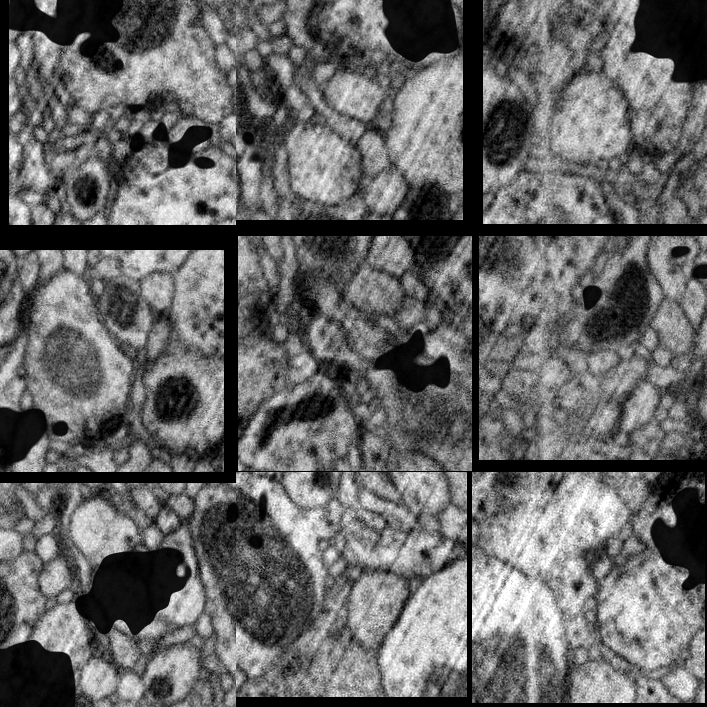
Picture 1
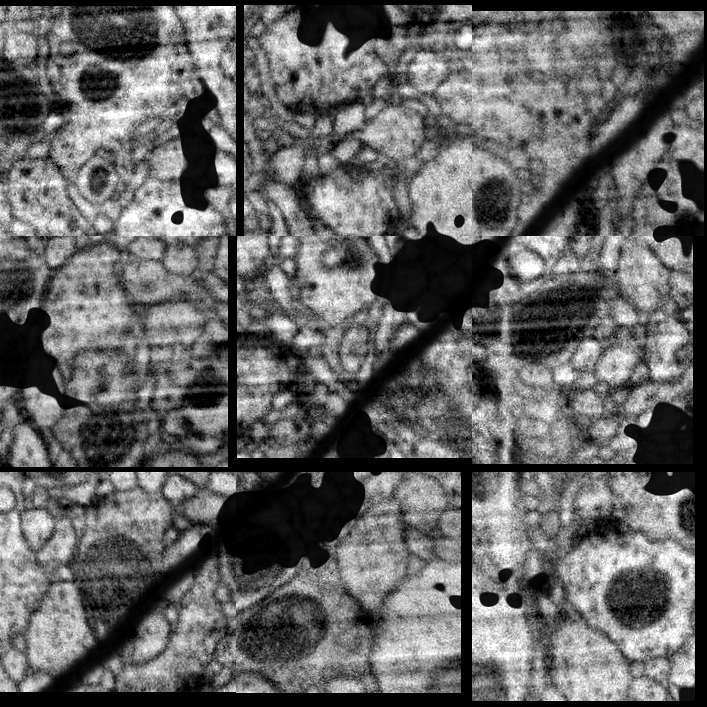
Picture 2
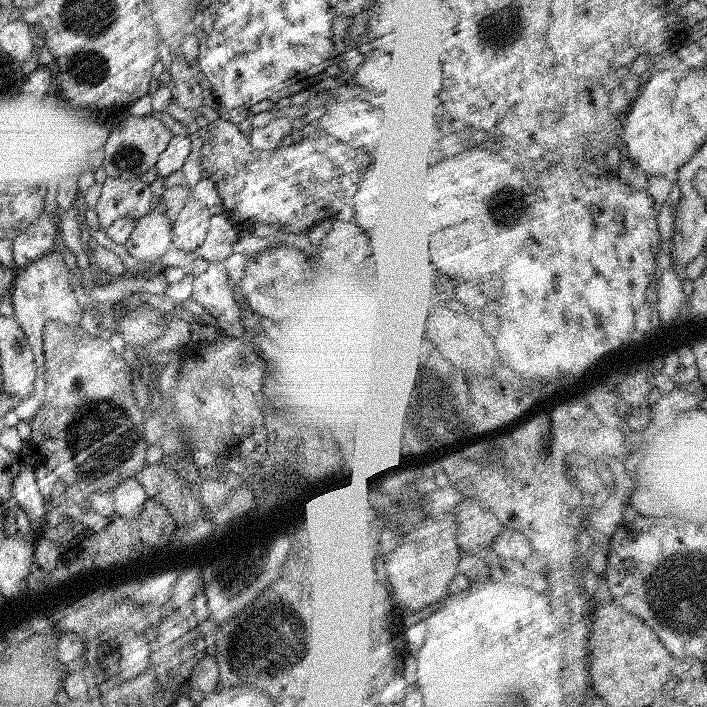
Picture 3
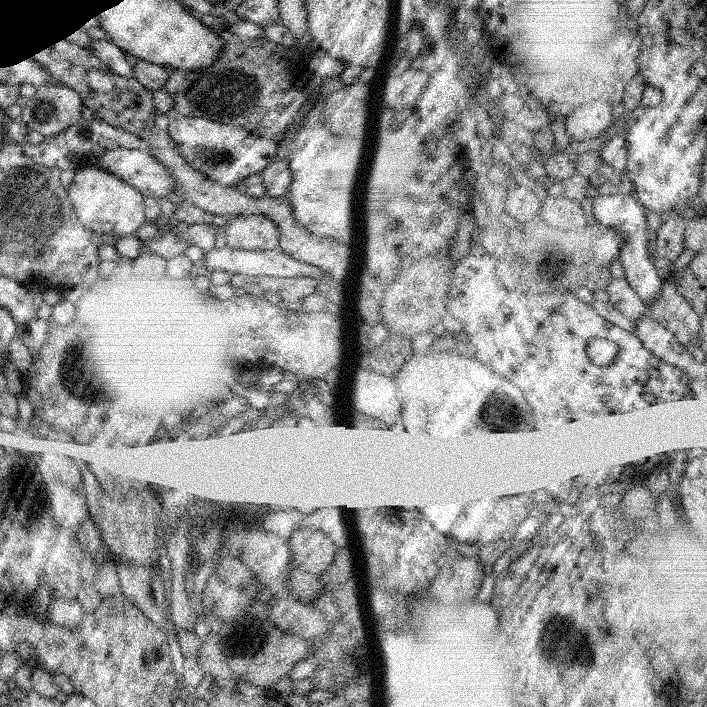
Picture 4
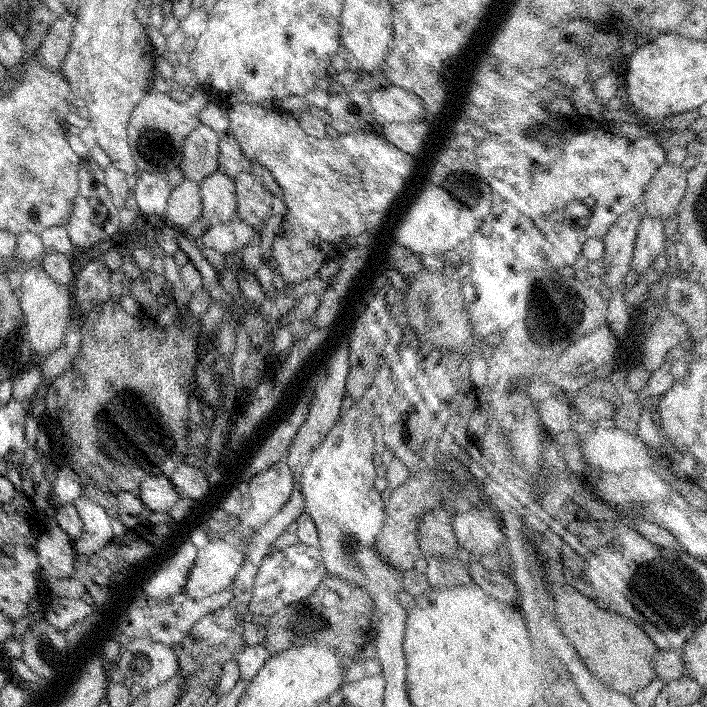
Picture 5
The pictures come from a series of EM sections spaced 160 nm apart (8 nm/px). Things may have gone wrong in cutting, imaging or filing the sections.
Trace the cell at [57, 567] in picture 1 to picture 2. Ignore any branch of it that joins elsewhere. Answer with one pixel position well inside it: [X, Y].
[56, 552]

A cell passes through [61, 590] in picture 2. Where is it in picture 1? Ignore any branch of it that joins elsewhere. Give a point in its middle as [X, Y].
[59, 643]

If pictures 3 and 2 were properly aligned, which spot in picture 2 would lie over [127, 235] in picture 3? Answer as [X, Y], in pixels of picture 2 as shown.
[167, 241]

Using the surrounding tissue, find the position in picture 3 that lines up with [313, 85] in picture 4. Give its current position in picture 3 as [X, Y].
[400, 611]

